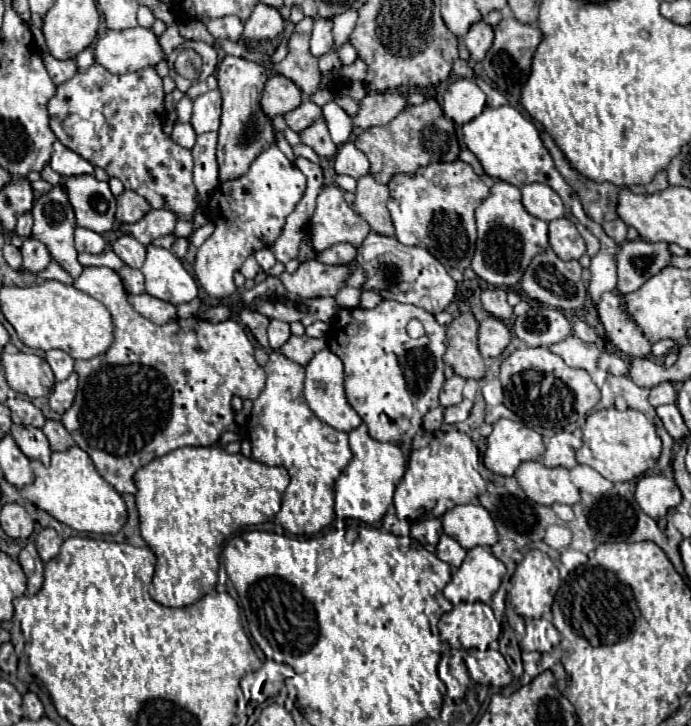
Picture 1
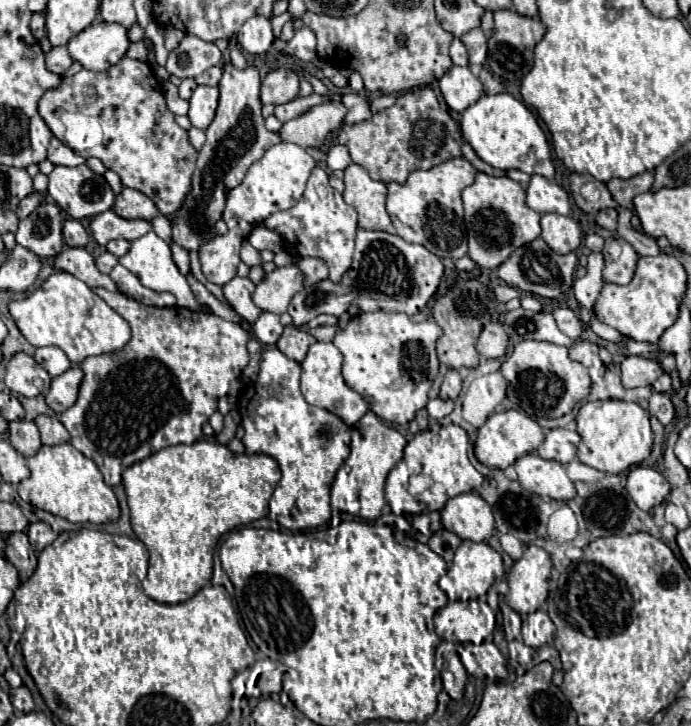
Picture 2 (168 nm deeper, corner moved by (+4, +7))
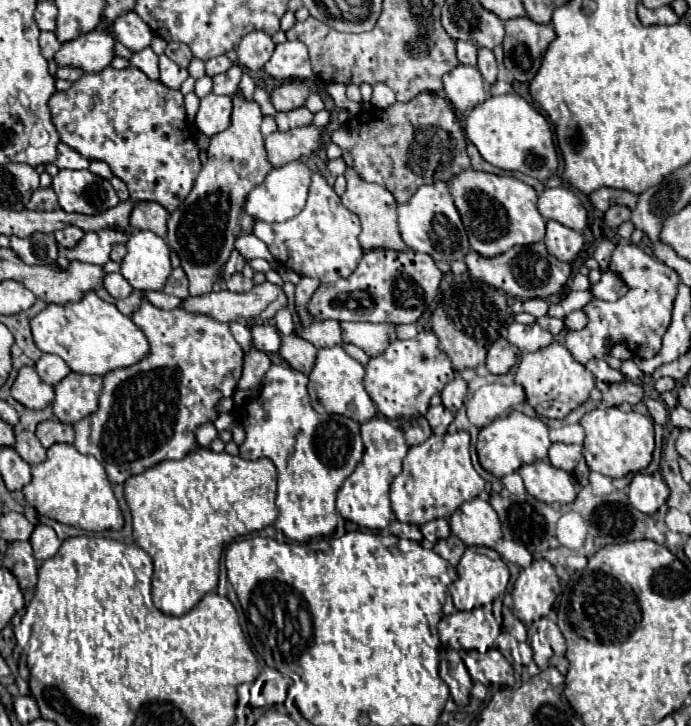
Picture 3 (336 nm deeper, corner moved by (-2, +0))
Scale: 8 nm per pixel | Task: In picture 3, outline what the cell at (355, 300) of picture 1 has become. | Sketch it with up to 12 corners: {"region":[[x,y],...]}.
{"region":[[320,174],[304,210],[256,222],[274,258],[320,282],[362,258],[360,220]]}

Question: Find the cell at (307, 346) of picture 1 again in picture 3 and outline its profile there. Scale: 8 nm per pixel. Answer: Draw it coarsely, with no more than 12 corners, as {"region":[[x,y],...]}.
{"region":[[282,336],[278,352],[294,370],[310,374],[318,350],[308,340]]}

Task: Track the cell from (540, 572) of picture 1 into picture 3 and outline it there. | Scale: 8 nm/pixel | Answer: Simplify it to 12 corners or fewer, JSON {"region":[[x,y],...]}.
{"region":[[534,560],[514,582],[514,616],[548,616],[560,582],[548,560]]}

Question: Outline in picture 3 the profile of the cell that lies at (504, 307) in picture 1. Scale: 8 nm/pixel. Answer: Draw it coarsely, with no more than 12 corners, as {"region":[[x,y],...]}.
{"region":[[540,298],[516,300],[514,312],[530,312],[536,318],[546,314],[548,304]]}

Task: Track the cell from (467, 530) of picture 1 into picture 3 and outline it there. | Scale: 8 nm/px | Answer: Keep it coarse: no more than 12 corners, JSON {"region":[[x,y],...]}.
{"region":[[482,498],[450,516],[450,530],[466,546],[492,548],[500,520]]}

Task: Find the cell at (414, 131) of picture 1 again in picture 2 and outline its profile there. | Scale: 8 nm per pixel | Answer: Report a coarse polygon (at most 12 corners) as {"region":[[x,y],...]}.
{"region":[[432,87],[336,139],[382,183],[460,157],[462,135]]}

